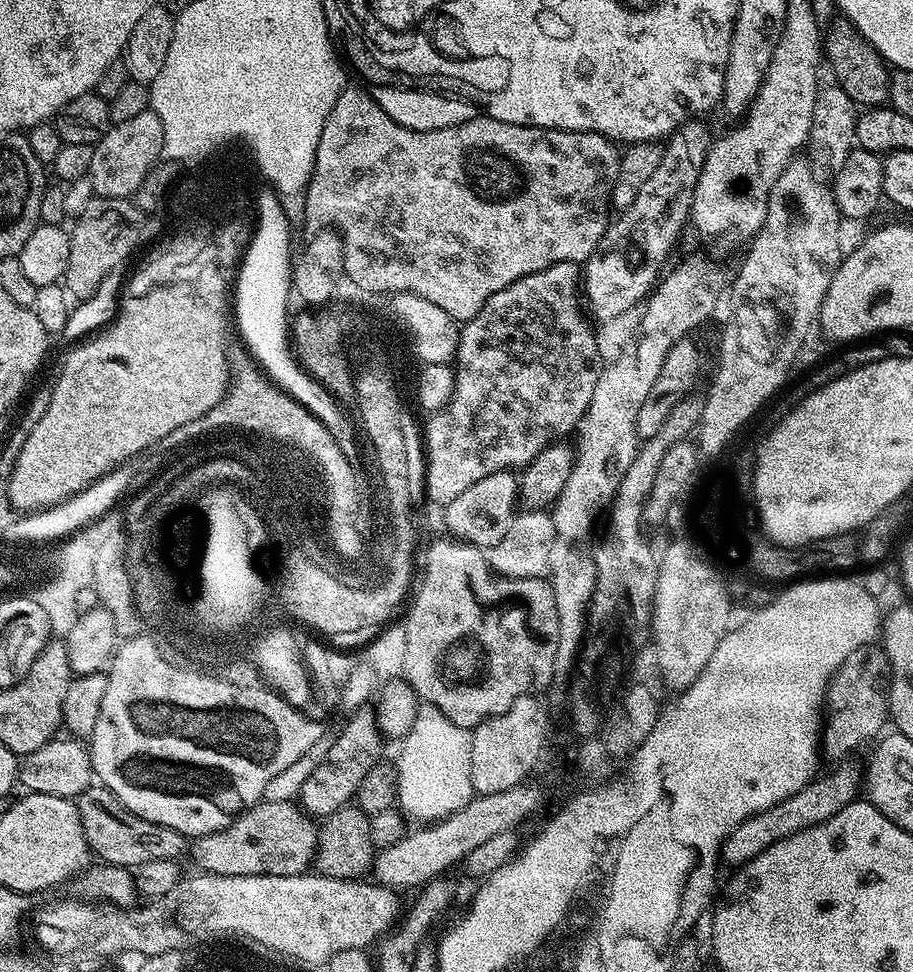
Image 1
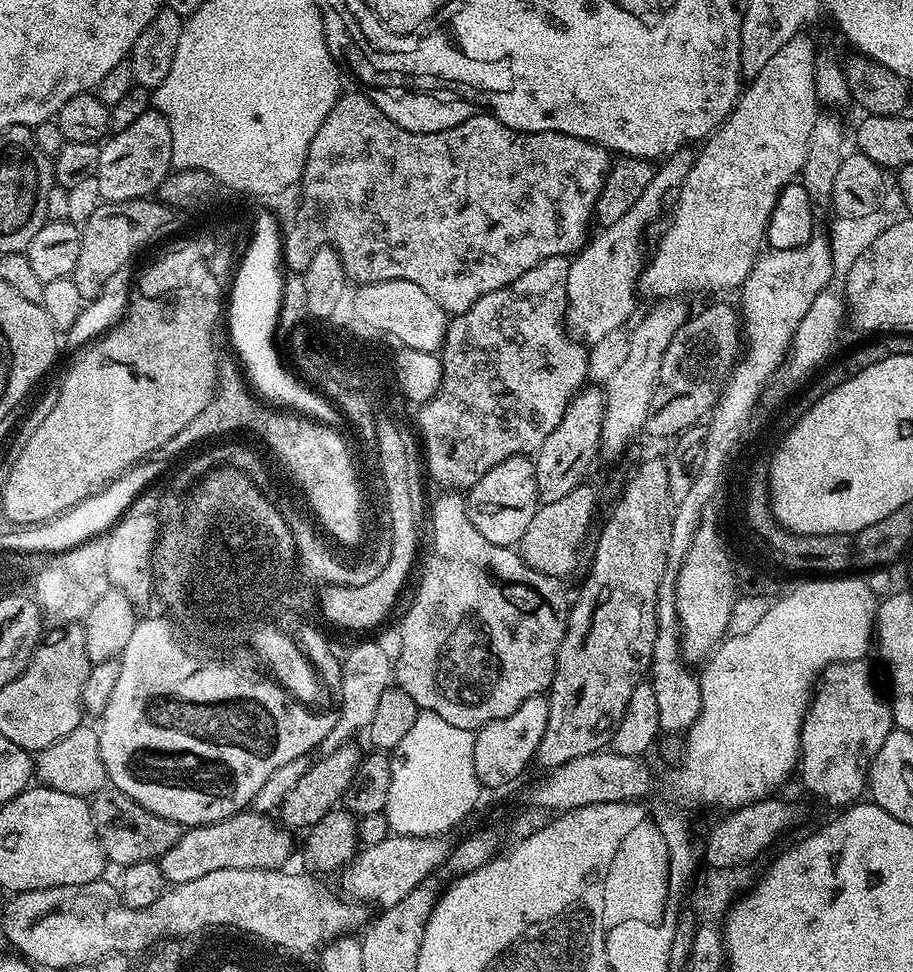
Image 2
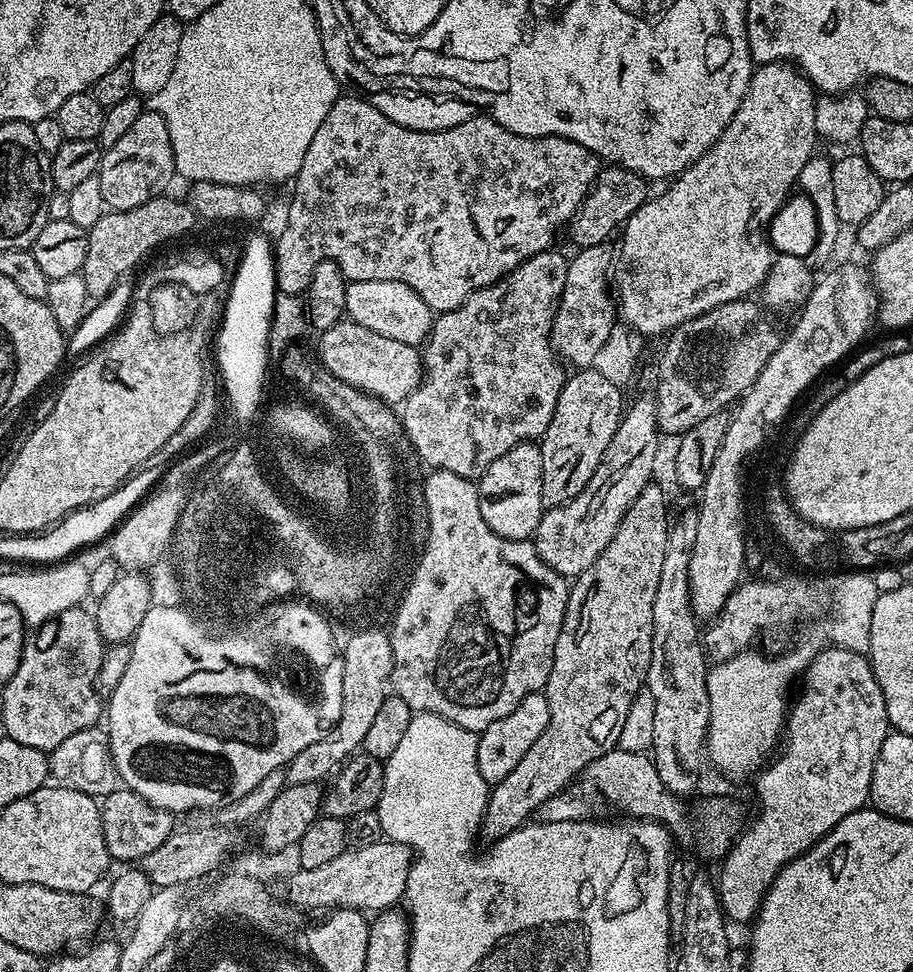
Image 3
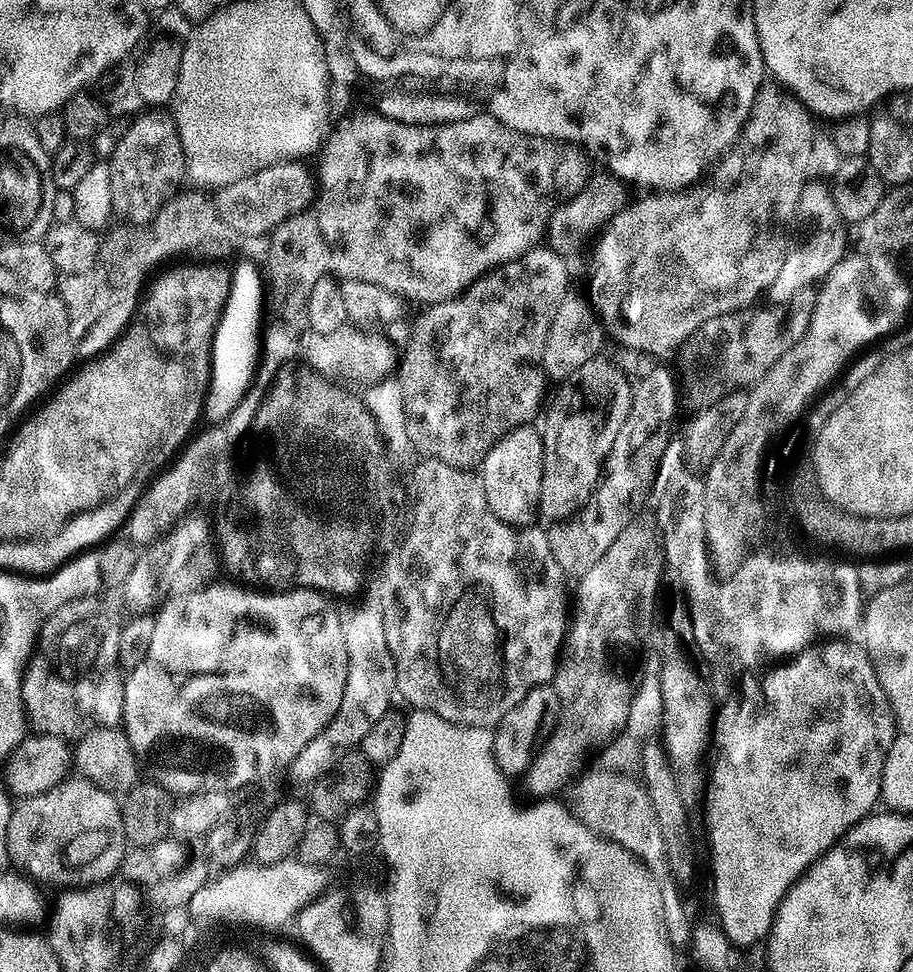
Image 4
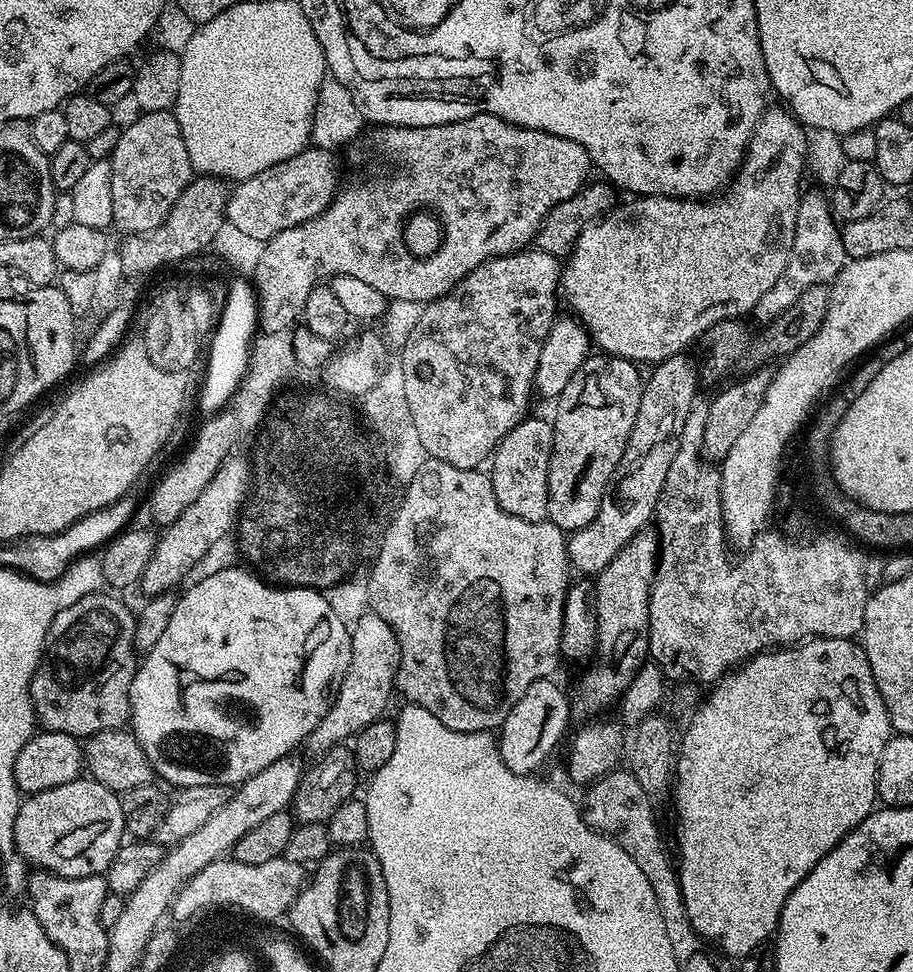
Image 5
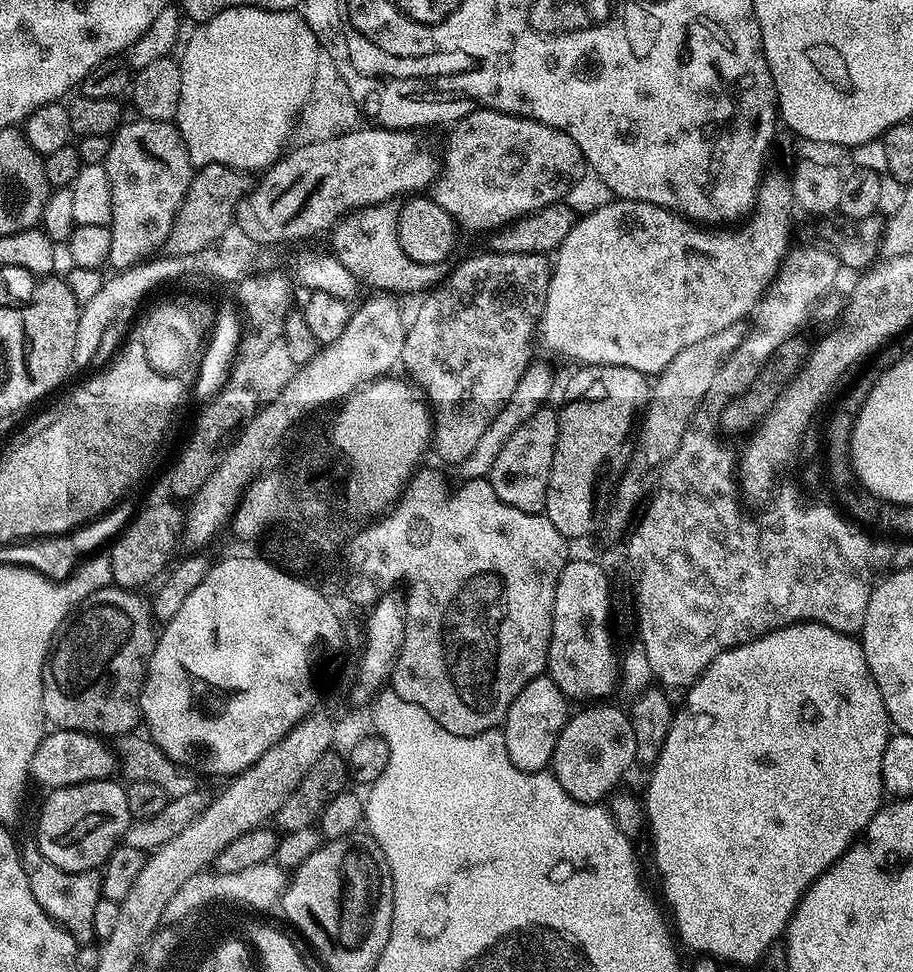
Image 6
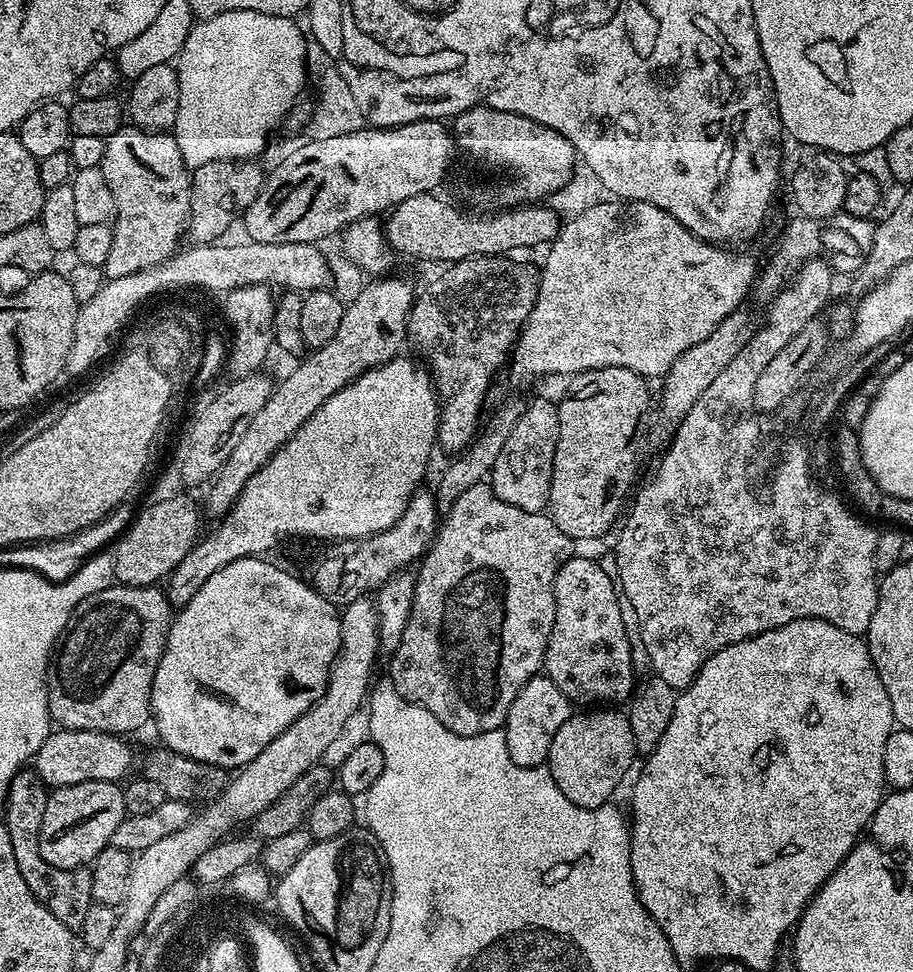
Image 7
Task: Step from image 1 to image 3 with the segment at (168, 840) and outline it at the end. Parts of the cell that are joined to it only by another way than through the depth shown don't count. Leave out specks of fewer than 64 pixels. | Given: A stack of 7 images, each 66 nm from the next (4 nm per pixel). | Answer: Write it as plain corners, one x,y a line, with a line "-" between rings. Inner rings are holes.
123,786
117,787
115,792
103,797
100,817
108,855
113,861
143,862
150,854
154,854
154,850
158,850
158,846
162,846
162,842
166,842
166,838
174,834
177,827
175,826
177,817
173,813
146,802
146,798

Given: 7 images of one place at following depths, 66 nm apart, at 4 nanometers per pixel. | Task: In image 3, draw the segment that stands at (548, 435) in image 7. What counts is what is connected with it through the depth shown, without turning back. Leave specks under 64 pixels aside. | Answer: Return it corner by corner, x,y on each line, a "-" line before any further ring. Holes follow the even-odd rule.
525,442
506,450
502,458
490,462
490,466
478,478
480,509
486,526
503,540
527,540
535,537
538,522
544,517
542,502
542,454
536,442

